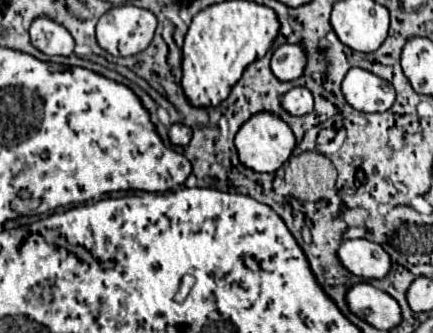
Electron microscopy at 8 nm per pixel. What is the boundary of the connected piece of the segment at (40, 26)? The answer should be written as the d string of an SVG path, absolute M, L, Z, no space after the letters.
M36 17L32 21L30 39L46 55L70 55L74 51L74 39L68 29L48 17Z

